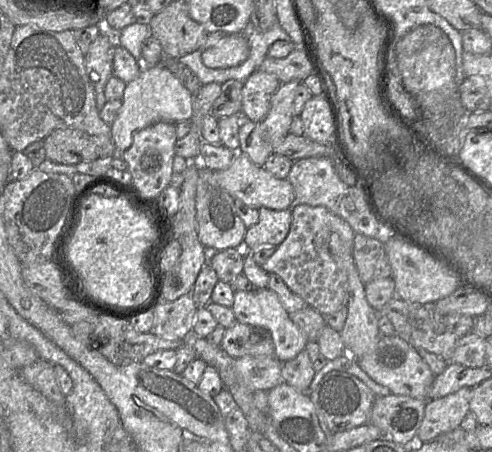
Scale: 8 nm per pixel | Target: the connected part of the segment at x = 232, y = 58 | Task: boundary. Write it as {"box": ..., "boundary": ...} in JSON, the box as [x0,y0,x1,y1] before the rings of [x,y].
{"box":[202,33,249,69],"boundary":[[[242,33],[225,36],[217,45],[202,53],[203,64],[211,69],[227,69],[242,64],[249,56],[249,44]]]}

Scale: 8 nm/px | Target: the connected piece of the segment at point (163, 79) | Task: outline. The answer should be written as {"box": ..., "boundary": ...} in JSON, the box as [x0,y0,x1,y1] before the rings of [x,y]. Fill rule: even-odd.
{"box":[111,64,193,152],"boundary":[[[159,64],[143,67],[140,75],[126,84],[122,107],[111,126],[112,141],[117,152],[127,150],[134,134],[159,122],[176,124],[190,120],[193,110],[193,95],[181,81],[167,68]]]}

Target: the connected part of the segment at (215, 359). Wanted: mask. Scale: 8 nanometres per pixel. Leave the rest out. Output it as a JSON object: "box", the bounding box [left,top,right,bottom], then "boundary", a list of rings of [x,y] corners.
{"box":[187,333,282,391],"boundary":[[[193,333],[187,340],[195,349],[197,358],[203,359],[207,366],[214,367],[224,387],[243,381],[252,391],[269,391],[281,382],[282,363],[275,357],[244,356],[233,358],[220,346]]]}

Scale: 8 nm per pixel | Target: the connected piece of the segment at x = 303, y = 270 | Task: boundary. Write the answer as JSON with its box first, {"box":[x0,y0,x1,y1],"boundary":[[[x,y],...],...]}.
{"box":[261,204,355,316],"boundary":[[[299,204],[295,207],[292,208],[292,221],[291,221],[291,226],[288,235],[282,241],[281,244],[279,244],[276,247],[276,251],[274,254],[265,262],[261,265],[262,269],[265,270],[267,273],[275,273],[278,276],[281,277],[281,279],[285,282],[285,284],[288,286],[288,288],[295,294],[297,294],[299,297],[301,297],[308,306],[314,308],[317,310],[319,313],[321,313],[323,316],[327,316],[331,313],[336,312],[339,310],[342,306],[346,305],[347,301],[347,277],[345,273],[343,273],[336,265],[335,261],[333,260],[330,250],[329,250],[329,238],[332,233],[337,233],[341,239],[347,244],[348,247],[353,247],[353,240],[355,236],[355,232],[352,229],[352,227],[346,222],[344,219],[339,217],[338,215],[334,214],[330,210],[328,210],[326,207],[323,206],[310,206],[307,204]]]}

